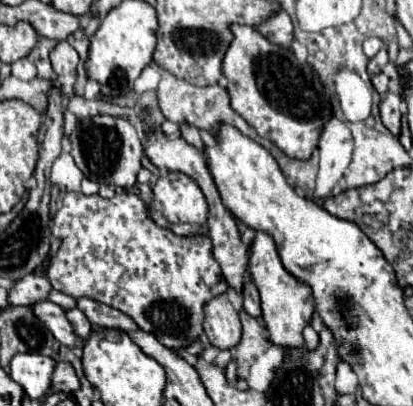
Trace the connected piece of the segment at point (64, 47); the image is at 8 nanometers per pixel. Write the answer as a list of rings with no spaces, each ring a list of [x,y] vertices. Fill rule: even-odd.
[[[59,41],[57,47],[51,51],[51,63],[57,75],[77,75],[79,55],[67,41]]]

